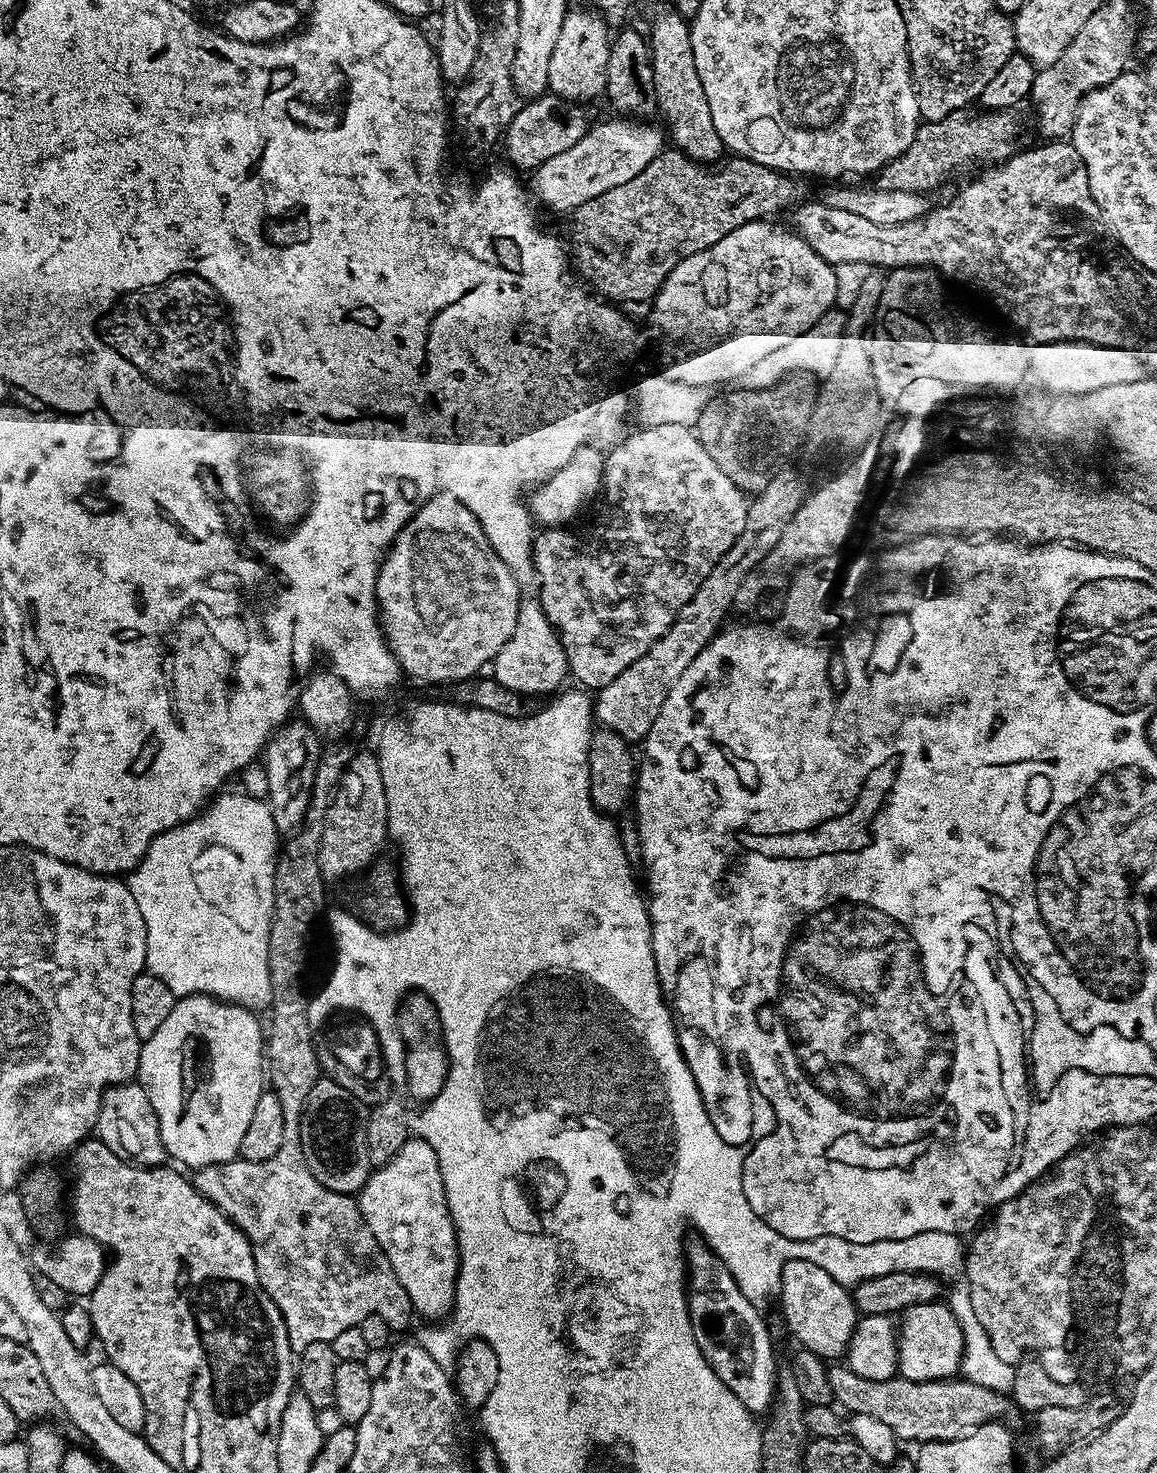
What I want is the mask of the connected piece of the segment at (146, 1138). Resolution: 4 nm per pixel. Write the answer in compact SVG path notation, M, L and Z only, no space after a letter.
M139 1082L118 1084L105 1092L100 1103L95 1135L118 1158L143 1164L145 1168L163 1165L166 1160L162 1134L158 1130L158 1118L154 1114L154 1106L150 1106L150 1098Z

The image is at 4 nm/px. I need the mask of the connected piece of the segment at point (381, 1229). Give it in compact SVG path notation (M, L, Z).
M410 1138L390 1158L386 1165L377 1167L368 1177L358 1193L358 1203L366 1226L378 1238L378 1246L390 1258L398 1282L410 1294L410 1302L417 1313L429 1316L429 1321L436 1322L447 1317L456 1303L456 1273L460 1271L460 1247L456 1245L456 1227L448 1209L446 1190L438 1166L438 1158L433 1148L419 1138Z

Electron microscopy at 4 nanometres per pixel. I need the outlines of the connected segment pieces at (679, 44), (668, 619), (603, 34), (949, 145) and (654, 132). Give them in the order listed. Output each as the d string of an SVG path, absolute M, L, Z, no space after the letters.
M665 6L653 14L650 49L657 109L660 116L664 115L668 119L666 132L671 143L673 140L676 143L673 145L679 151L701 164L711 165L719 161L725 155L726 149L722 138L718 138L718 130L714 130L710 102L706 102L706 90L702 90L702 78L698 78L698 70L694 66L689 21L675 8Z
M660 425L649 428L637 427L633 431L629 431L620 443L609 451L612 453L607 453L604 462L602 497L604 496L604 504L608 507L608 512L601 514L600 521L592 528L592 533L589 536L575 536L571 532L573 530L571 527L548 526L537 531L532 542L532 562L536 570L536 580L538 585L540 584L540 593L538 593L540 605L546 618L552 624L556 637L562 642L564 653L568 659L568 671L571 679L576 679L577 681L573 681L577 685L588 690L599 690L605 688L610 682L614 682L614 678L618 678L618 674L622 674L622 670L626 670L626 666L630 666L630 662L642 658L642 654L646 654L646 650L650 650L654 641L662 638L662 634L666 634L666 630L675 622L676 615L682 610L682 606L686 606L686 602L690 602L690 598L696 593L698 586L702 586L706 574L710 574L710 570L714 570L714 566L722 558L722 554L726 554L726 550L730 550L730 546L734 546L734 542L746 526L749 501L746 499L745 493L741 492L737 484L730 482L730 478L726 478L726 474L720 469L718 462L714 462L714 458L710 458L710 454L706 454L702 442L697 438L693 429L680 425Z
M573 7L562 22L558 42L554 42L554 54L550 57L550 78L548 86L551 95L573 102L588 102L595 96L603 97L607 90L607 58L610 56L610 25L599 12L587 7Z
M1012 110L972 111L952 112L941 120L921 123L911 146L875 173L875 187L929 194L935 188L942 187L959 168L967 164L995 166L1009 160L1018 148L1016 135L1020 132L1020 124L1016 121L1017 113Z
M636 118L614 119L616 120L604 120L601 124L593 123L588 133L577 144L570 146L570 150L562 150L562 154L554 154L554 158L542 162L542 166L535 169L533 176L536 177L533 178L531 187L534 189L535 199L541 205L544 203L556 212L569 213L584 202L590 202L590 198L598 198L598 194L606 194L606 190L614 190L614 186L622 186L622 182L630 182L630 178L642 174L642 170L646 170L646 166L650 166L652 159L665 147L665 133L661 129L660 133L654 125L650 124L652 122L641 122Z

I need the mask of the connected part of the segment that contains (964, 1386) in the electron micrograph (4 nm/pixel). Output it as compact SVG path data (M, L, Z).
M836 1362L828 1369L828 1381L833 1401L845 1413L870 1414L870 1418L878 1418L878 1422L890 1426L897 1441L917 1440L920 1446L934 1440L966 1438L984 1424L1007 1421L1007 1416L1014 1412L1011 1395L978 1386L976 1381L967 1378L871 1380L858 1378L858 1374L851 1372L843 1363Z

